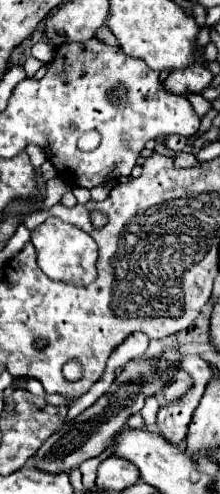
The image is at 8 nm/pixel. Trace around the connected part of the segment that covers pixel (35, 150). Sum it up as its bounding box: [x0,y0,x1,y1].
[27,145,47,169]

